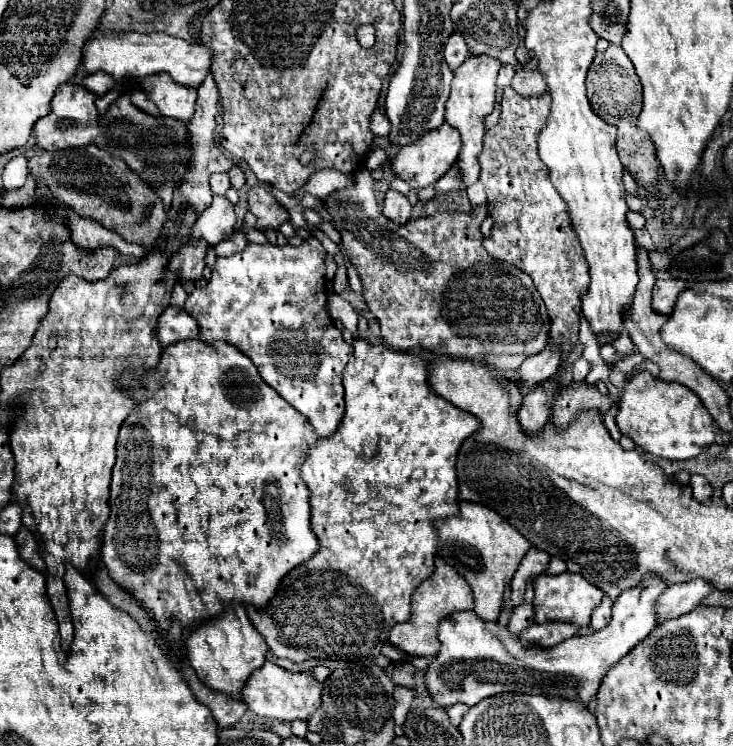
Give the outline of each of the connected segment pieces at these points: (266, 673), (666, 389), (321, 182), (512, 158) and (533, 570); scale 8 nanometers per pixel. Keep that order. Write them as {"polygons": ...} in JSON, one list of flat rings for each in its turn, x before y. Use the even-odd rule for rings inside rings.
{"polygons":[[[267,661,263,667,259,667,249,677,245,689,241,691,241,699,259,717,279,719,279,721,295,721,295,719,309,719,319,709,321,689,323,689,323,683,317,681,317,677,311,671,291,673,291,671,275,665,273,661]],[[639,371,627,381,617,407,619,407,617,427,621,429,621,433,629,435,637,447,641,447,645,453,651,453,655,457,691,459,701,455,705,447,715,443,715,423,713,423,713,417,709,417,709,411,705,409,705,405,701,405,701,399,691,389,685,389,685,385,661,381,649,375,647,371]],[[321,169,315,171,309,181,297,189,297,193,293,193,295,199,301,199,305,193,311,193,319,199,327,197,329,193,333,193,335,189,343,189,343,187,349,187,353,183,353,175,345,175,345,173,339,173,335,169]],[[511,87,503,93,499,123,485,133,485,147,481,153,481,181,487,193,487,209,493,217,491,235,483,239,483,247,491,257,507,261,533,277,551,319,549,343,559,345,565,357,579,343,579,295,589,285,589,273,577,237,569,225,565,203,549,181,549,169,537,155,537,133,541,133,549,117,549,105,551,97,547,91,529,99,521,97]],[[529,549,527,555,523,557,513,581,511,581,511,587,513,587,513,607,521,605,523,603,523,593,525,593,525,587,531,579,535,579,537,575,545,573,549,567,549,555,547,553,541,553,539,549]]]}

